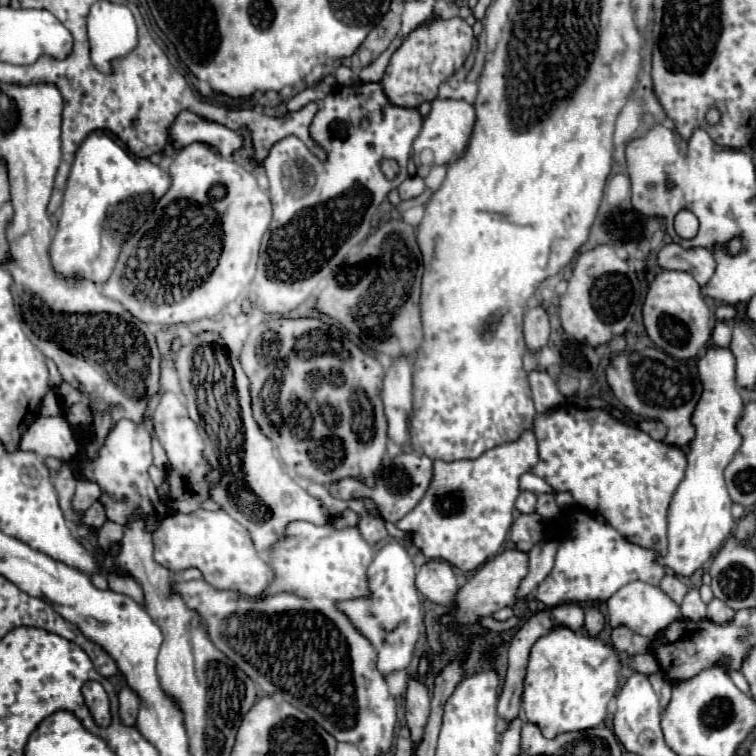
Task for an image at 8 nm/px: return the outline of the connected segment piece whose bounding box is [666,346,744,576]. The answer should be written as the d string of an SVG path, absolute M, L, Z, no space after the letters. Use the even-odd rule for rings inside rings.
M708 346L706 354L698 358L698 376L702 380L702 396L692 414L692 426L696 436L690 442L686 476L680 482L674 500L668 510L668 554L666 566L678 576L692 576L708 562L714 552L732 534L736 520L730 514L732 500L724 484L724 468L734 458L742 444L742 436L736 430L744 412L744 402L736 386L736 358L730 348Z

